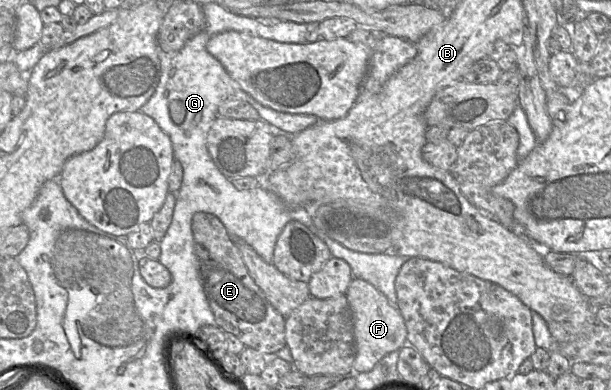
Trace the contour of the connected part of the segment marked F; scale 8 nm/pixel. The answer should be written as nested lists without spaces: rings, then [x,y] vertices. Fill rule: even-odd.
[[[353,278],[346,290],[345,297],[353,315],[356,343],[353,373],[368,372],[372,370],[385,355],[393,351],[399,351],[407,343],[406,325],[397,305],[391,305],[386,296],[364,280]]]

